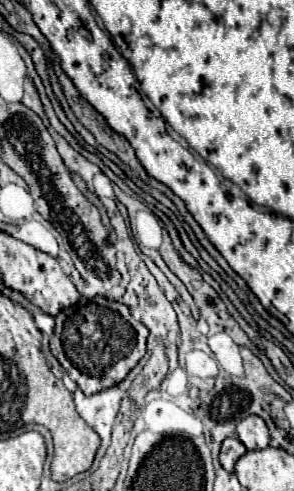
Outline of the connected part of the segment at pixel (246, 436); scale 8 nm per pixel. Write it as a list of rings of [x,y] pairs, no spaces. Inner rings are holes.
[[[247,416],[237,424],[237,438],[245,444],[247,450],[269,446],[269,430],[259,416]]]

